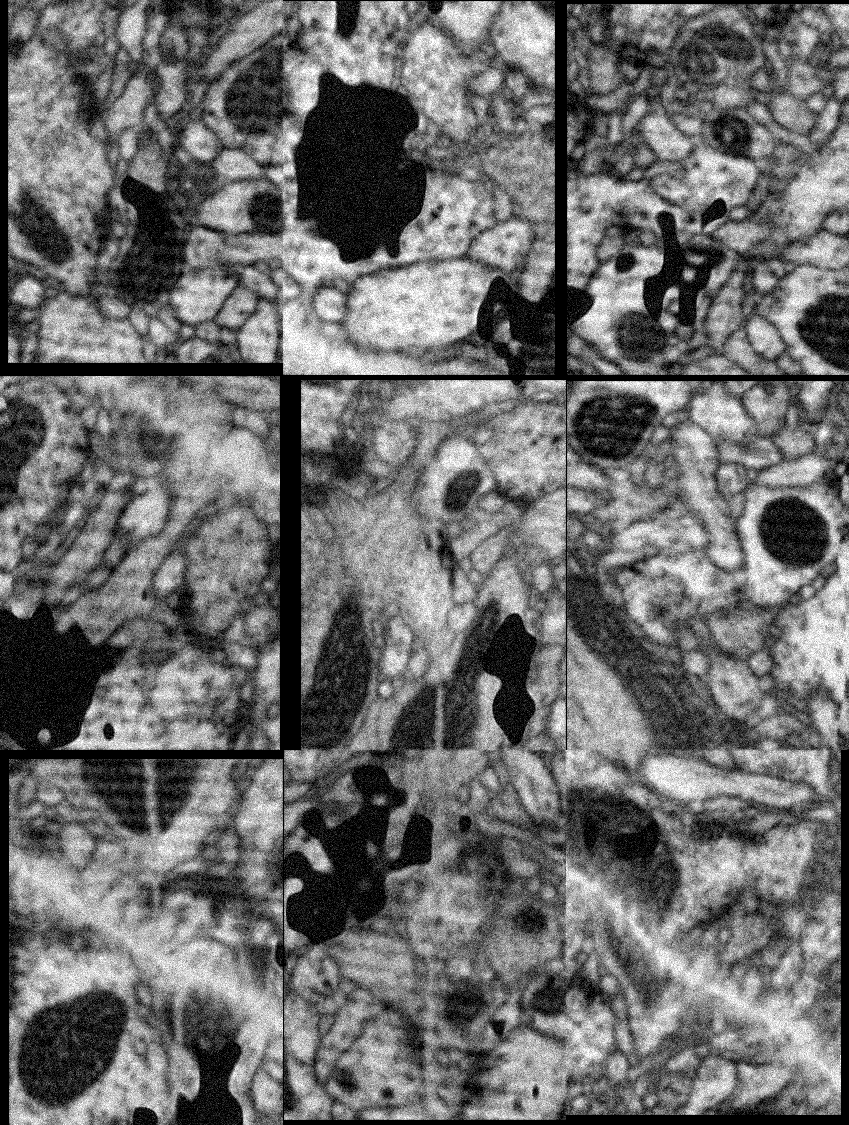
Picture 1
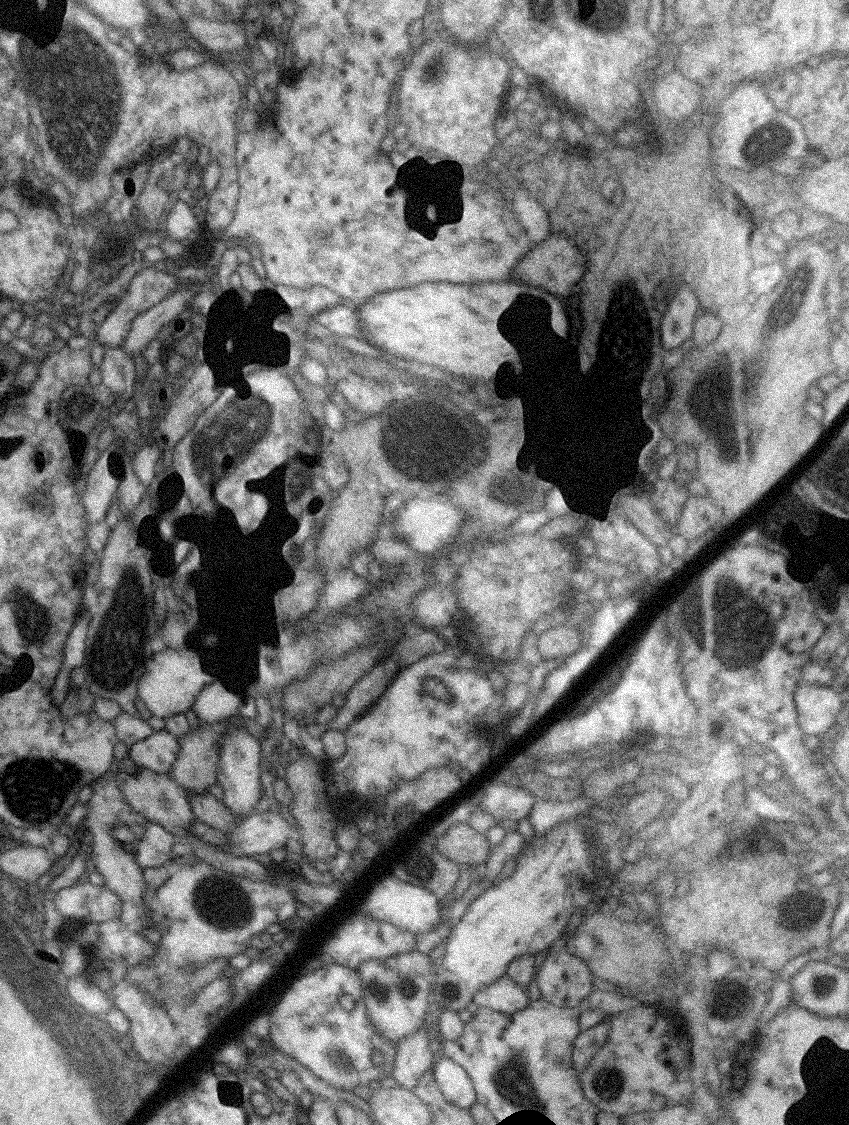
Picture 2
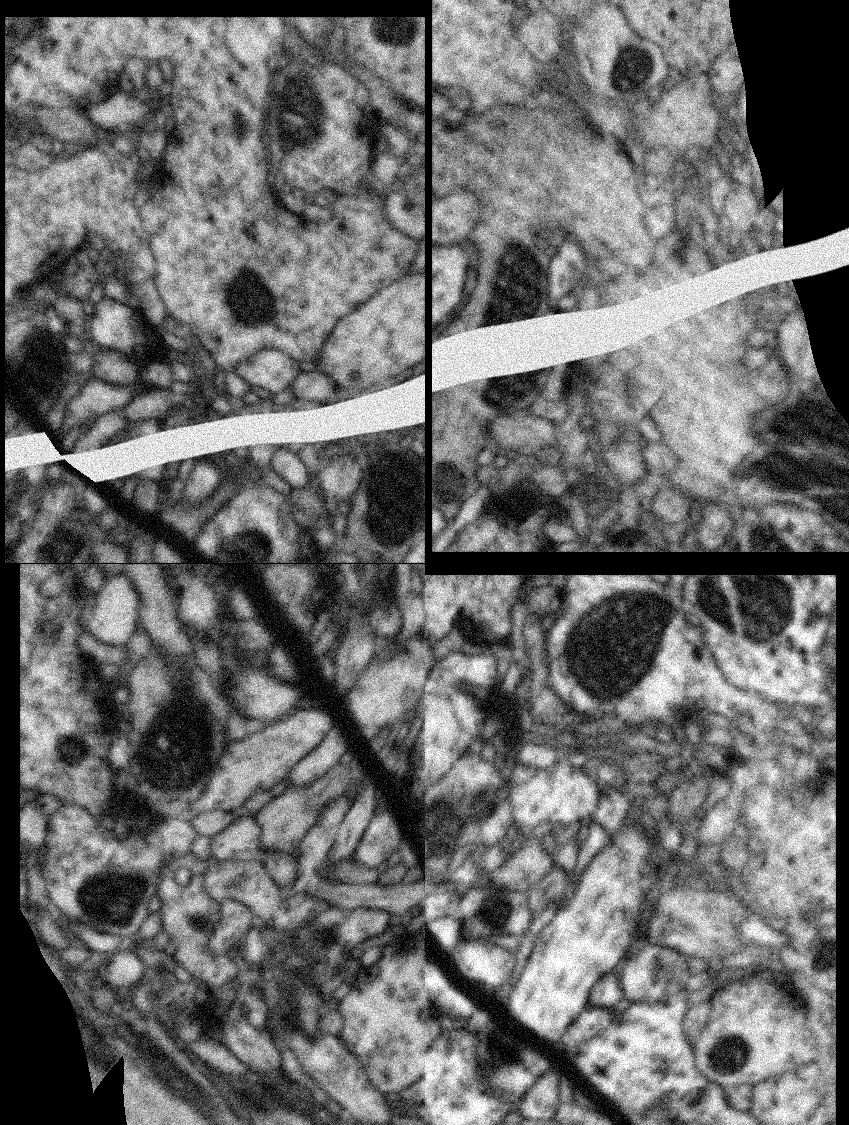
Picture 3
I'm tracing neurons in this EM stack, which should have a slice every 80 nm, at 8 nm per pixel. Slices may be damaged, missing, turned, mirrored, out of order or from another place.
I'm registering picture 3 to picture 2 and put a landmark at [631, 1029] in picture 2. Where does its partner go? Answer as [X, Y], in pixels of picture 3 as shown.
[744, 997]

